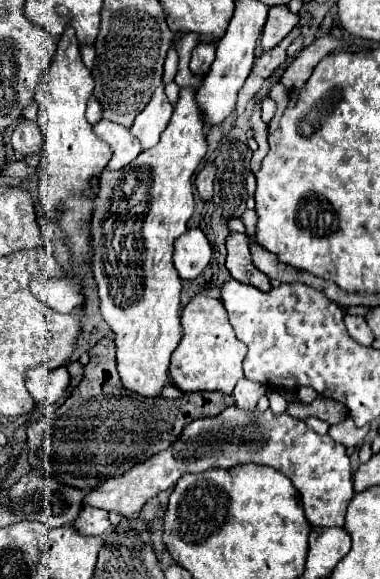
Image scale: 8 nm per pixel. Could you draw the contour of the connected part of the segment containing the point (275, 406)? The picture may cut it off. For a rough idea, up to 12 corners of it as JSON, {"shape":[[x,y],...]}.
{"shape":[[268,393],[270,409],[284,413],[288,409],[286,399],[280,393]]}

